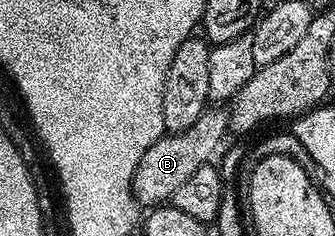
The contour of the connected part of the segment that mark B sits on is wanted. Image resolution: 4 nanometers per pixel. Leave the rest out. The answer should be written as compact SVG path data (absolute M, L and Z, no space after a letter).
M212 106L205 110L194 122L194 126L177 133L167 133L154 142L150 149L142 154L141 161L134 172L132 179L132 196L142 208L160 207L167 203L176 190L194 174L203 164L213 159L212 155L221 151L220 143L224 135L230 132L230 116L220 106Z

